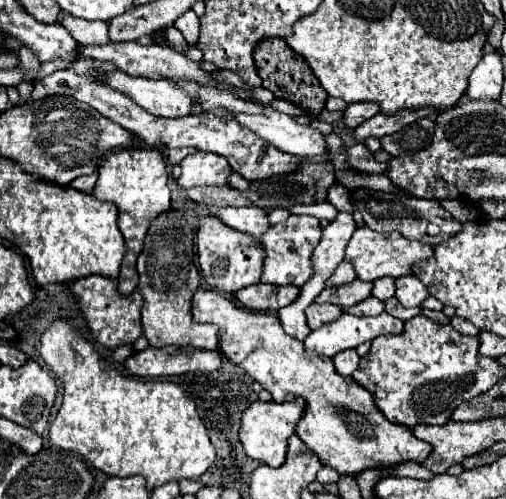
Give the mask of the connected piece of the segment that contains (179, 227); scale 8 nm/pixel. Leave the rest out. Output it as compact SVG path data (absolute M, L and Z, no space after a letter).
M168 211L152 221L144 249L138 257L138 291L144 297L142 305L142 329L150 347L198 347L204 351L218 349L216 325L200 325L190 315L190 299L200 285L198 271L194 267L194 229L182 217L182 213Z

